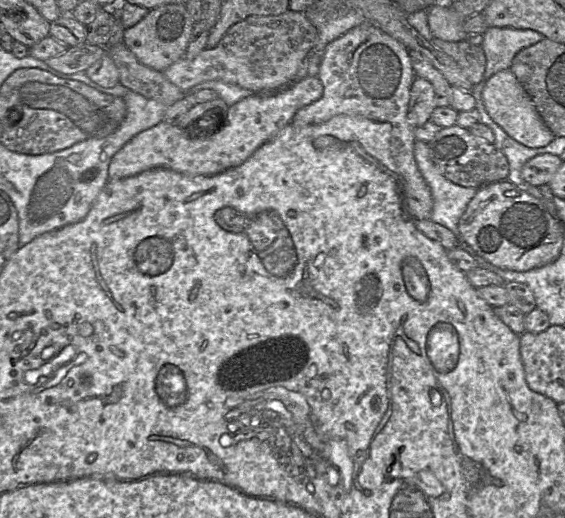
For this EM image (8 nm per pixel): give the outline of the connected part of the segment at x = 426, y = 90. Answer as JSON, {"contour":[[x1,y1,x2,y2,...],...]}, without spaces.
{"contour":[[415,77,411,85,407,114,408,122,413,127,424,125,430,120,435,108,437,106,433,86,426,79]]}

